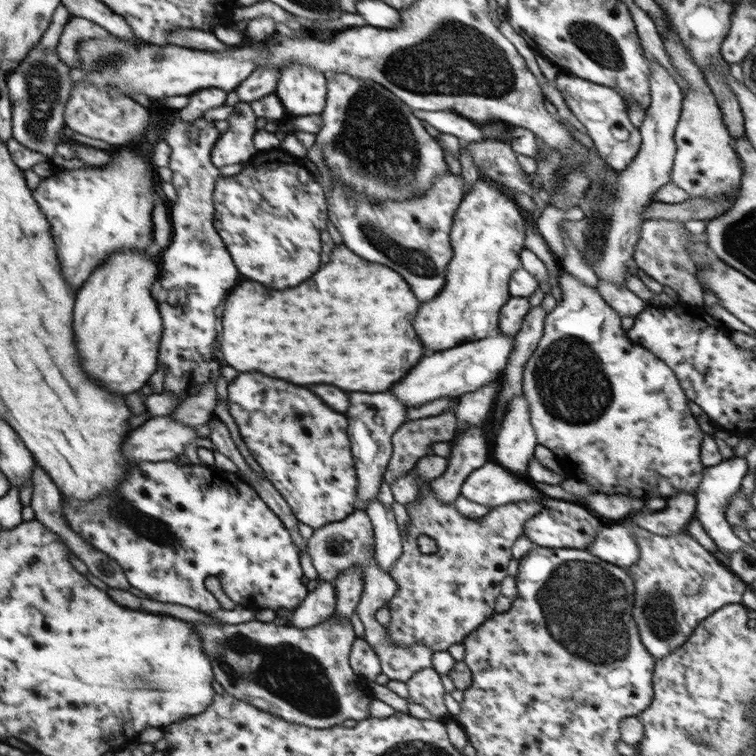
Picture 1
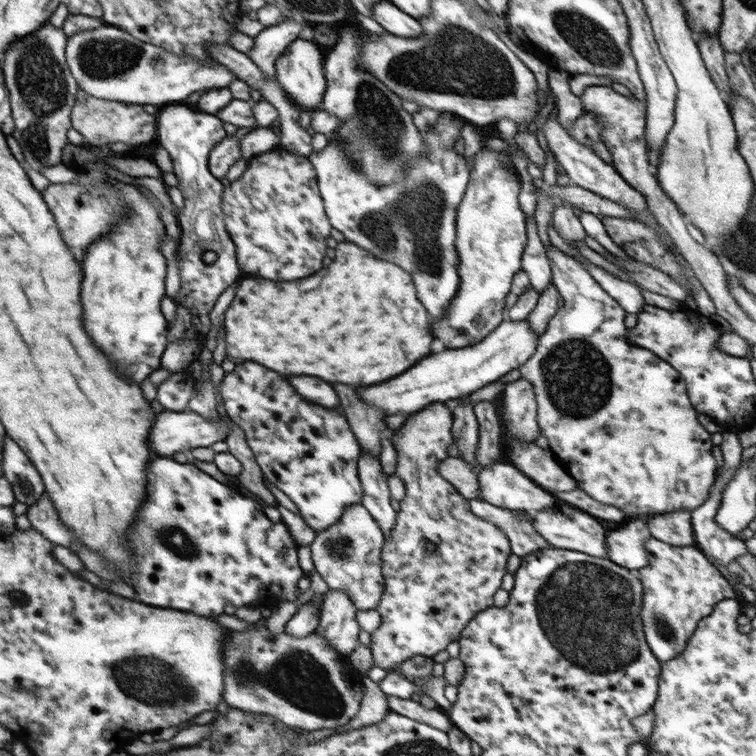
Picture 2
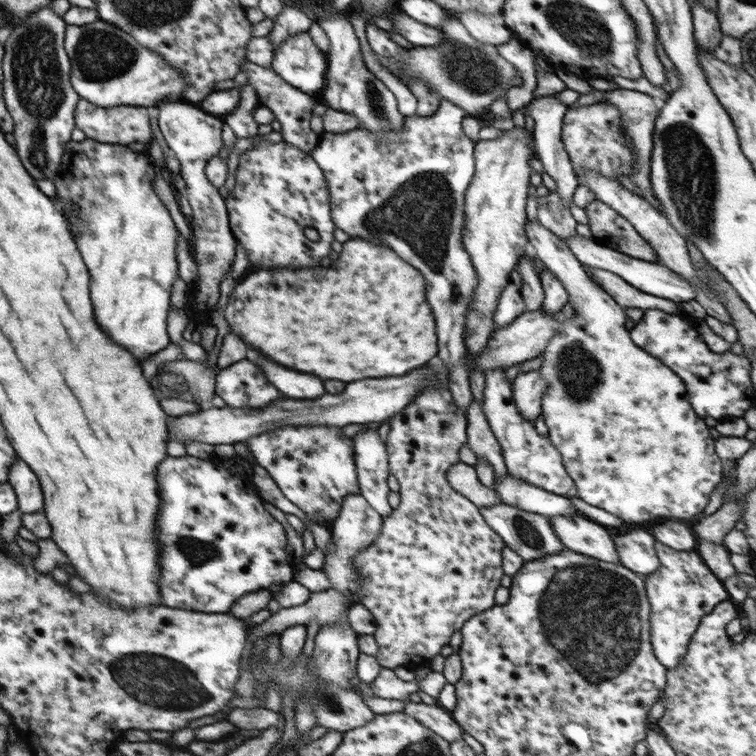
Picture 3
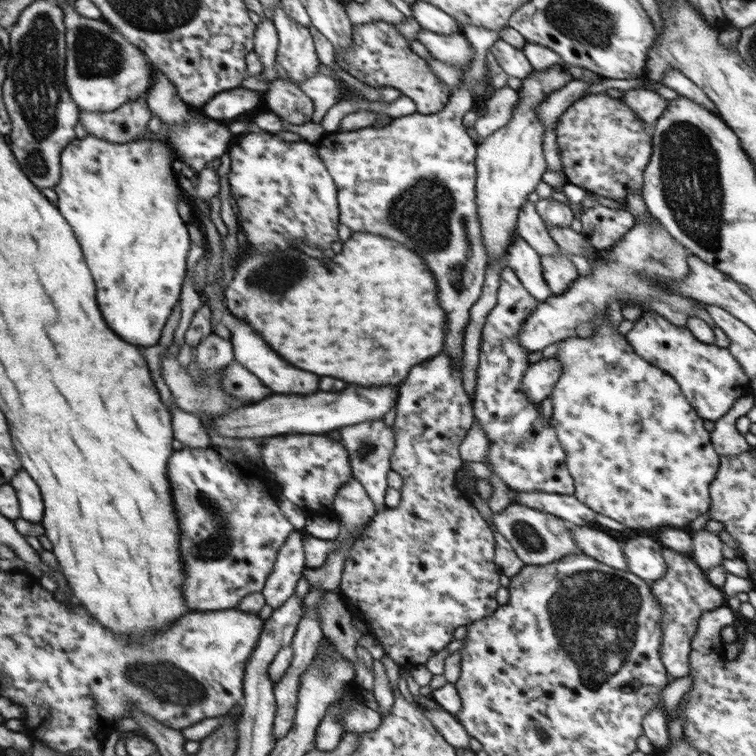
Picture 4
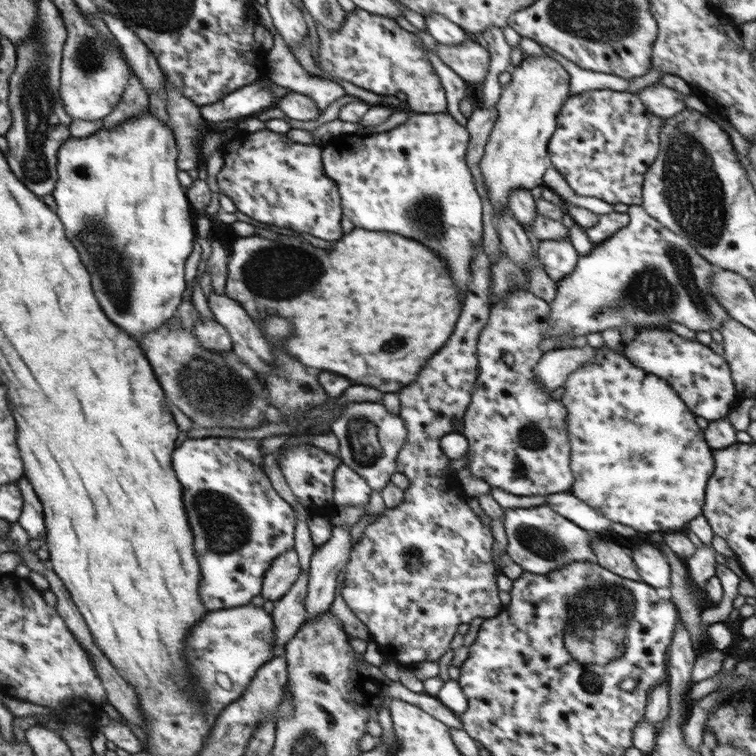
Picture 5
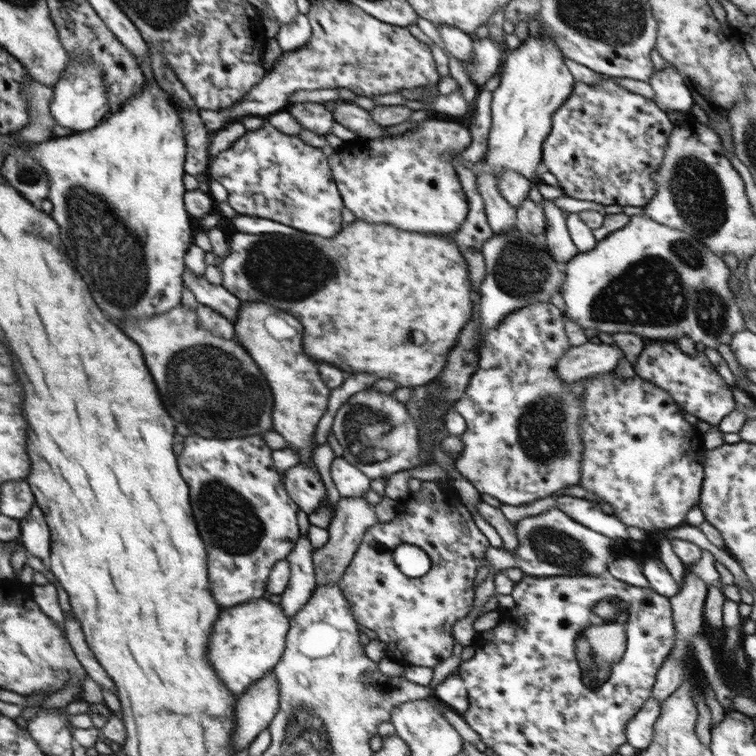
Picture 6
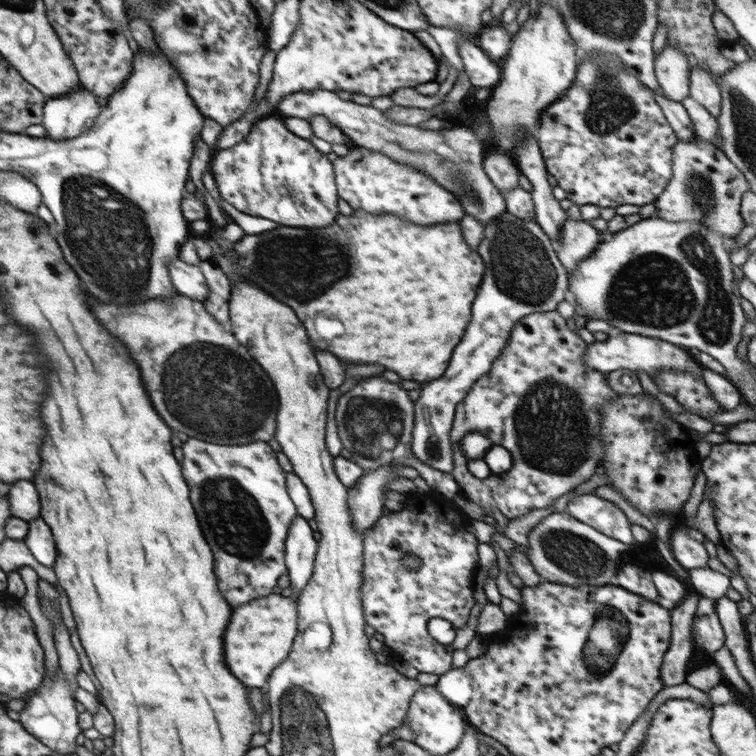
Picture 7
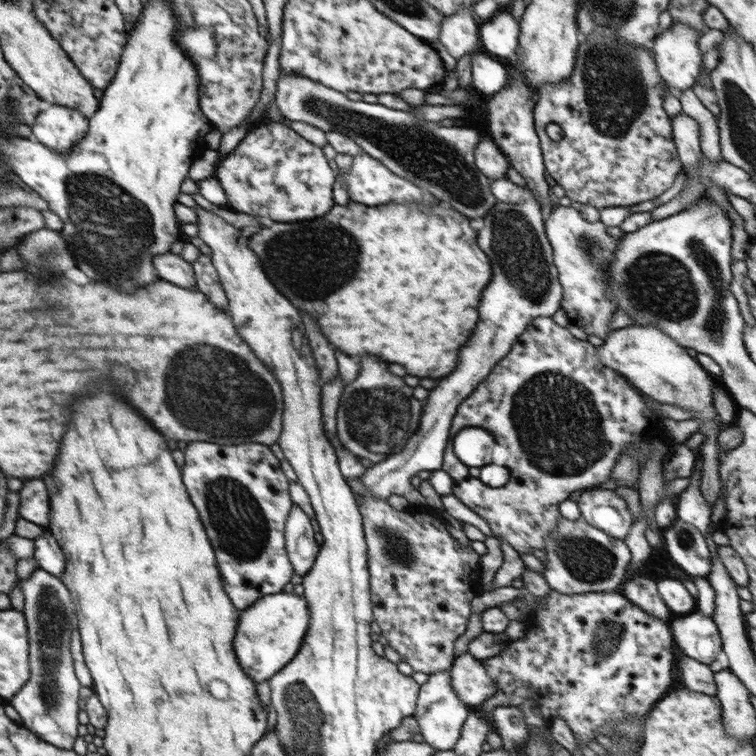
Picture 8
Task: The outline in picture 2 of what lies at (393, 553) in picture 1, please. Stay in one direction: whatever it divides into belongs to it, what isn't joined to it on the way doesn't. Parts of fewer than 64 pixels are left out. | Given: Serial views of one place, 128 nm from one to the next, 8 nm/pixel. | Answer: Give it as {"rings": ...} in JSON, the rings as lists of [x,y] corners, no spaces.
{"rings":[[[362,452],[357,469],[364,494],[360,503],[380,525],[384,539],[390,538],[393,526],[397,522],[397,512],[390,505],[391,492],[380,460]]]}

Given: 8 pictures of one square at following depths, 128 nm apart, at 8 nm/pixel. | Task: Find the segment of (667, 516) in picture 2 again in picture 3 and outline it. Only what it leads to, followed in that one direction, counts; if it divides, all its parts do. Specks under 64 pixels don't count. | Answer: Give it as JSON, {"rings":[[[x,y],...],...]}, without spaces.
{"rings":[[[680,519],[659,522],[651,534],[656,541],[679,551],[692,551],[697,546],[692,525]]]}

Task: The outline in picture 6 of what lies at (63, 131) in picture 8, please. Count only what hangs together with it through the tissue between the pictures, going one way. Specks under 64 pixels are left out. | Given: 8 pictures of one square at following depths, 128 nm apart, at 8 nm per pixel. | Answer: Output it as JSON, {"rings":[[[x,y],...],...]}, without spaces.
{"rings":[[[76,57],[71,58],[68,70],[64,70],[61,81],[53,88],[56,96],[50,105],[50,112],[60,126],[81,133],[94,128],[110,112],[109,98],[104,86],[103,72],[94,61],[81,63]]]}

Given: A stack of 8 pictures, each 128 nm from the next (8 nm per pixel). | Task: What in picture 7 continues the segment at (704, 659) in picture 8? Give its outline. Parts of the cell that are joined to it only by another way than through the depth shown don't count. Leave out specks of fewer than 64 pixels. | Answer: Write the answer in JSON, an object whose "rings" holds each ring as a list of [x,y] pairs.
{"rings":[[[701,597],[693,622],[695,650],[703,650],[711,658],[716,650],[725,645],[725,634],[715,603],[716,601],[711,598]]]}

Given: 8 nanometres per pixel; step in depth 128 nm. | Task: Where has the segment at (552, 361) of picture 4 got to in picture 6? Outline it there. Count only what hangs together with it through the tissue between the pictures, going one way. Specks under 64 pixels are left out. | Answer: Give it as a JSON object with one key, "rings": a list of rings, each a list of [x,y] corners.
{"rings":[[[589,340],[582,346],[574,346],[570,352],[566,352],[558,360],[555,373],[564,382],[572,383],[615,370],[623,358],[624,353],[618,346],[595,344]]]}

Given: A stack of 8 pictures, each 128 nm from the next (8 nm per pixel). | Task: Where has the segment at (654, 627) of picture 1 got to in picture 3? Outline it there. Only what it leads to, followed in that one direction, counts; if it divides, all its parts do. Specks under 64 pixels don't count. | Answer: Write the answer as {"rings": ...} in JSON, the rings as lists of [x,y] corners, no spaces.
{"rings":[[[658,541],[654,543],[654,546],[660,567],[643,579],[650,603],[649,637],[656,658],[667,669],[675,669],[685,657],[692,635],[696,632],[701,618],[717,604],[728,601],[730,598],[723,581],[710,572],[696,549],[679,551]]]}

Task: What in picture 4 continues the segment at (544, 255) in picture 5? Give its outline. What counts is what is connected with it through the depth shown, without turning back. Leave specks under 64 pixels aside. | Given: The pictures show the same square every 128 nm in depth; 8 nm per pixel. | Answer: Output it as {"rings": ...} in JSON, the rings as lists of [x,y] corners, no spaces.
{"rings":[[[564,250],[559,256],[541,256],[541,267],[544,281],[550,288],[552,296],[561,296],[568,291],[570,285],[579,277],[576,267]]]}

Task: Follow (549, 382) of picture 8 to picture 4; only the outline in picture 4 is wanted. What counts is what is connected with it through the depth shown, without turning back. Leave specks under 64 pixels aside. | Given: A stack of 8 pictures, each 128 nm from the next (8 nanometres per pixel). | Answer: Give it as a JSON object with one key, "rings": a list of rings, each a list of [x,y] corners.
{"rings":[[[504,266],[500,276],[497,304],[482,328],[475,395],[472,398],[474,420],[480,422],[484,434],[490,439],[489,462],[484,464],[514,491],[573,495],[574,481],[567,469],[566,453],[552,420],[543,421],[540,404],[530,402],[522,389],[522,377],[530,366],[530,353],[520,345],[517,335],[538,303],[520,283],[512,268]]]}

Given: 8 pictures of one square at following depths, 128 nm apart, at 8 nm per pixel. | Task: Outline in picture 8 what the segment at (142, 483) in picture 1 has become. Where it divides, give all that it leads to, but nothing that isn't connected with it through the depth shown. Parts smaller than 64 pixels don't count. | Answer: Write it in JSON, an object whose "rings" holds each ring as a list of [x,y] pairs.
{"rings":[[[190,442],[184,456],[186,464],[182,466],[182,480],[214,547],[222,586],[232,604],[238,610],[244,610],[270,593],[282,593],[282,588],[295,574],[285,549],[285,524],[293,502],[289,495],[290,481],[270,447],[260,442],[226,446]]]}

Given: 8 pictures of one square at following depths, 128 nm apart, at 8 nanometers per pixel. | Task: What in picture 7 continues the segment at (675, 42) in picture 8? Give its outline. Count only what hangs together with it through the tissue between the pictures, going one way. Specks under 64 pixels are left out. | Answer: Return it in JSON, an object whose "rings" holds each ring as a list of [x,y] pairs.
{"rings":[[[666,44],[662,53],[655,55],[655,75],[665,96],[682,103],[689,97],[691,66],[686,55],[673,44]]]}

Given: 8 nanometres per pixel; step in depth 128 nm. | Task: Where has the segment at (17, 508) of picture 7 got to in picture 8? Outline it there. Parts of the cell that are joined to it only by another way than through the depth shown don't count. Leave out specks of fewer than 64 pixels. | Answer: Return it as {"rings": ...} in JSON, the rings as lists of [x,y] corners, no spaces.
{"rings":[[[30,480],[18,491],[19,516],[34,524],[47,527],[49,523],[49,494],[42,480]]]}

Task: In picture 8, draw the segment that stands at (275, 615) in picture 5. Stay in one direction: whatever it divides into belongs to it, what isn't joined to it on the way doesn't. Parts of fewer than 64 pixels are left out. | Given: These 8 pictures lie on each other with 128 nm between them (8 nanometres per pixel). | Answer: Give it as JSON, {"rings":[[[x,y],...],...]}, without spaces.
{"rings":[[[293,504],[285,524],[285,549],[294,572],[304,576],[314,566],[320,545],[314,537],[311,518]]]}

